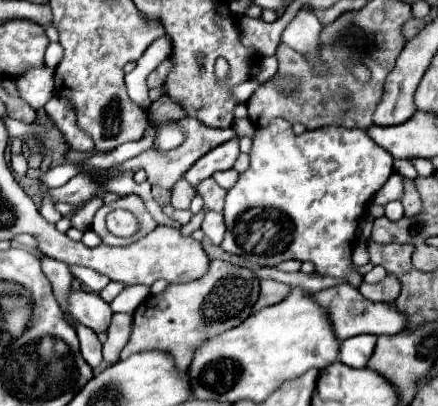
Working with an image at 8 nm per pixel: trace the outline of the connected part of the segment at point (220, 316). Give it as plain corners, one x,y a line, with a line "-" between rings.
212,261
210,271
196,281
168,285
164,293
148,297
134,313
134,329
128,345
120,357
128,359
132,353
148,349
164,349
176,359
176,367
184,371
192,363
196,347
236,325
240,325
252,311
260,293
258,277
240,265
228,261

